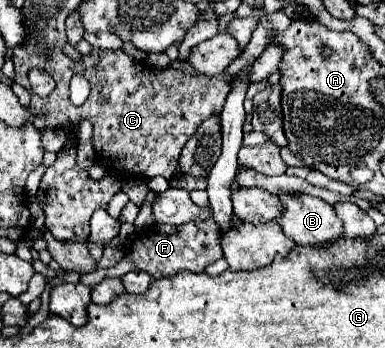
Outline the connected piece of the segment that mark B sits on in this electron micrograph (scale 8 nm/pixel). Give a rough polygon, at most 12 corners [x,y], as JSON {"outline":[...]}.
{"outline":[[281,192],[277,222],[297,244],[341,238],[325,200]]}

